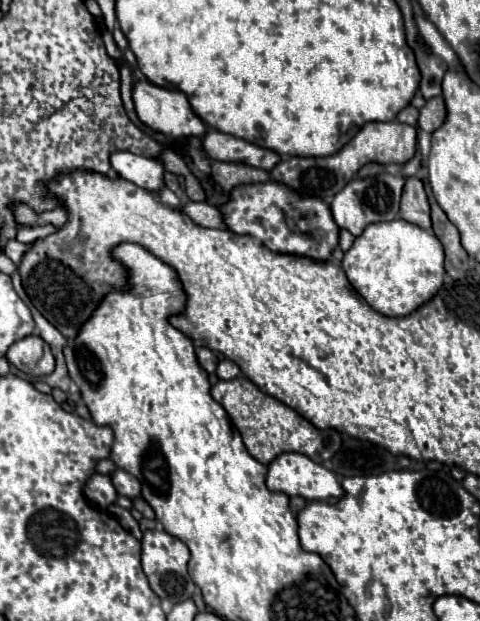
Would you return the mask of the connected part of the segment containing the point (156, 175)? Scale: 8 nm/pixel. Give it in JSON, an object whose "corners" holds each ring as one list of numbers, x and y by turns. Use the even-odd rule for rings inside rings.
{"corners":[[128,151,112,153,110,157,112,169,126,181,134,183,136,187,142,187,150,193,158,193,164,189,164,169,162,165,152,157,134,155]]}

